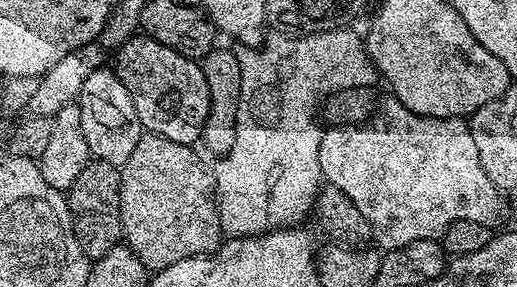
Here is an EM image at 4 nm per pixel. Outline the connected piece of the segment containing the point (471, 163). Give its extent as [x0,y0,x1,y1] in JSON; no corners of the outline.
[318,96,501,252]

